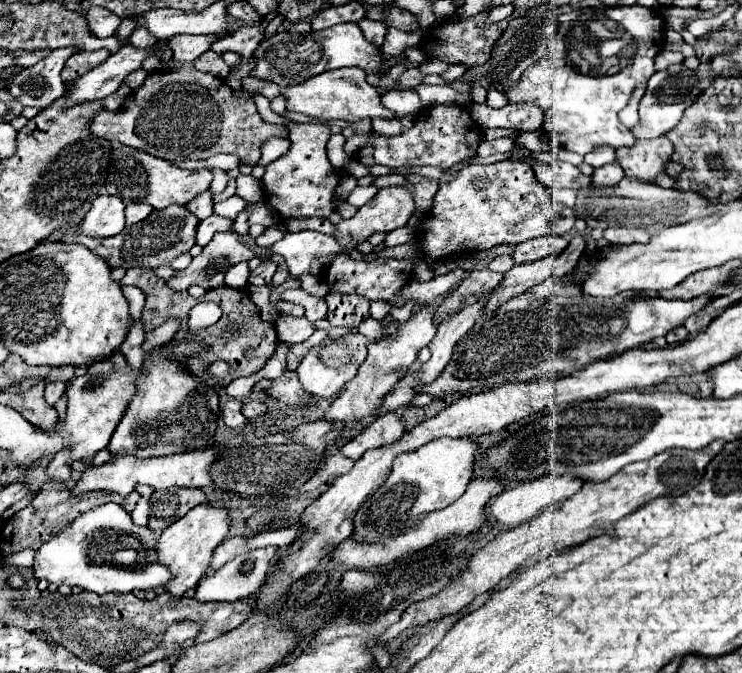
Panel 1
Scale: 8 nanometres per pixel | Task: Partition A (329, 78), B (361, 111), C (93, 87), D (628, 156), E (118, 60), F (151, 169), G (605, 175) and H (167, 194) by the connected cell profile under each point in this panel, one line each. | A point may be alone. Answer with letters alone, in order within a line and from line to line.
A B
C E
D
F H
G

